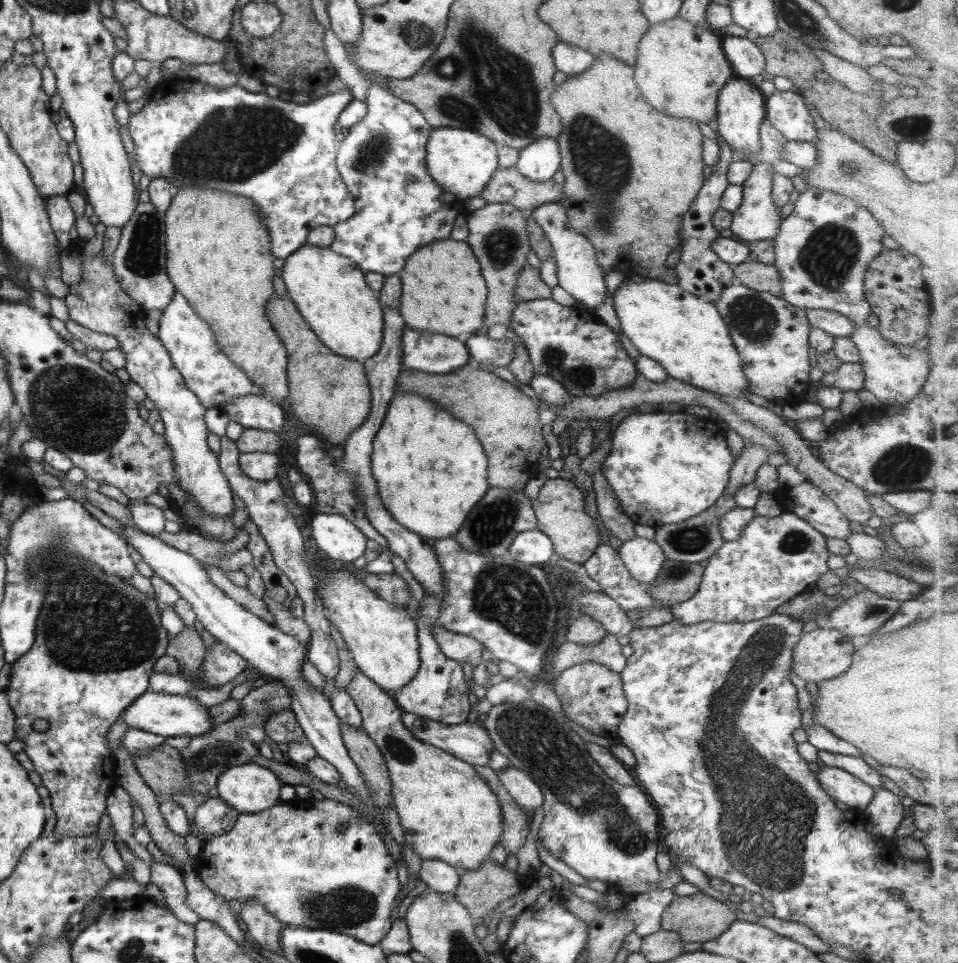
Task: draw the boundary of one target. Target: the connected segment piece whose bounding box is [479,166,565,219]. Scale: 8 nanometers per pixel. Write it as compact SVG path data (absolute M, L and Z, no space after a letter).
M514 166L495 168L485 189L479 194L486 203L501 202L511 204L520 210L524 218L531 210L547 202L563 199L562 184L556 184L549 178L545 182L531 182L521 176Z

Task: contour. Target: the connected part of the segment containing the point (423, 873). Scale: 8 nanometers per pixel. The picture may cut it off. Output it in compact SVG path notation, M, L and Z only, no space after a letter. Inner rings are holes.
M427 859L421 860L419 878L431 891L452 893L459 883L460 872L446 862Z

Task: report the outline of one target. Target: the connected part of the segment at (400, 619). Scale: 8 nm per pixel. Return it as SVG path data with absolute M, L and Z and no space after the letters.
M305 554L305 565L315 581L315 593L321 598L323 609L329 613L329 624L333 624L352 655L356 668L373 681L385 694L393 694L405 686L419 669L417 652L417 627L408 612L385 602L365 588L362 577L358 577L349 565L317 558Z

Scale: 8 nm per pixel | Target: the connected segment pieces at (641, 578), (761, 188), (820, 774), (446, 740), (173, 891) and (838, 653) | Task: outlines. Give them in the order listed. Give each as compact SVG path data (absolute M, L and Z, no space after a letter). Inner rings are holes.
M637 536L623 541L618 548L618 553L631 578L635 578L643 588L653 582L653 578L657 576L657 570L666 560L654 540Z
M755 162L753 170L749 173L747 180L741 184L742 202L737 210L731 214L731 224L729 230L732 234L753 242L755 240L769 240L777 234L777 226L781 222L779 209L774 206L771 199L773 169L767 162Z
M833 766L819 767L815 773L817 783L834 801L843 802L852 810L863 810L873 798L873 790L856 775Z
M401 712L401 724L417 740L436 746L439 750L444 750L447 754L453 755L463 762L470 765L479 764L479 766L487 765L487 762L489 762L489 752L491 752L494 744L487 735L481 720L476 720L474 723L467 723L465 720L454 725L441 724L441 722L429 720L428 718L418 717L416 714Z
M154 862L149 864L151 870L150 883L163 894L168 910L185 924L195 924L198 917L186 905L186 889L180 869L173 864Z
M821 625L819 628L800 634L797 644L792 648L791 668L800 679L817 685L823 680L830 680L843 674L852 662L853 653L849 636Z

